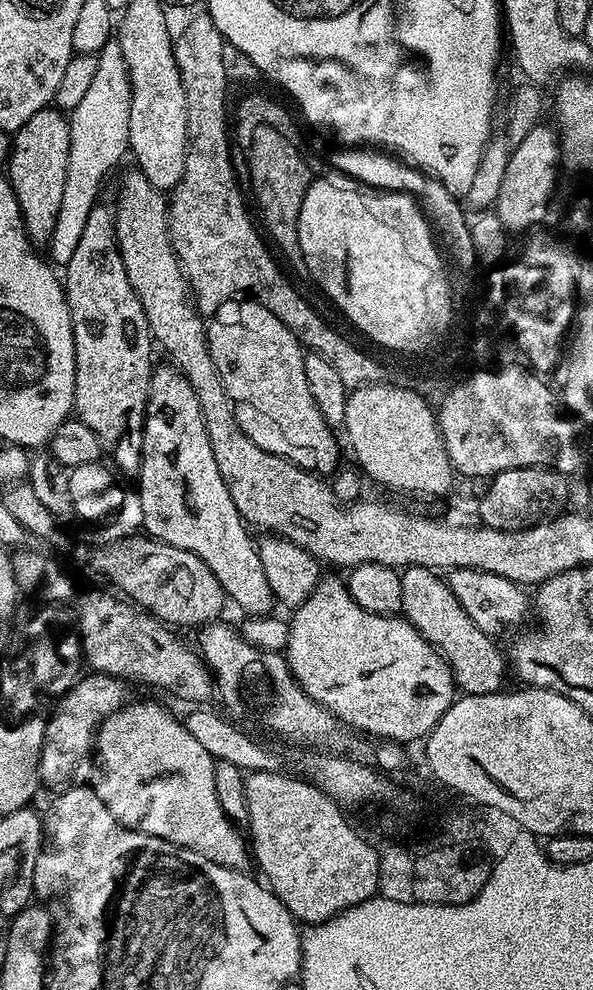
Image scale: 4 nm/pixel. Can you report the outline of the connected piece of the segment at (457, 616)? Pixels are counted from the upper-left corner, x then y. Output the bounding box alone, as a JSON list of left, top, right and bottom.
[400,566,506,696]

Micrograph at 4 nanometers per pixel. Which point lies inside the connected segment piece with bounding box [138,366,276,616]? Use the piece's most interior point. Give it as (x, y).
(183, 501)

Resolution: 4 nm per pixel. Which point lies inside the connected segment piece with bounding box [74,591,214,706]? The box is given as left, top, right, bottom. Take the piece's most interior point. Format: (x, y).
(119, 639)

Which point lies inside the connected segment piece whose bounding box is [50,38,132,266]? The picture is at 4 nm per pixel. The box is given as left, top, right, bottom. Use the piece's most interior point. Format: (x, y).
(96, 125)

